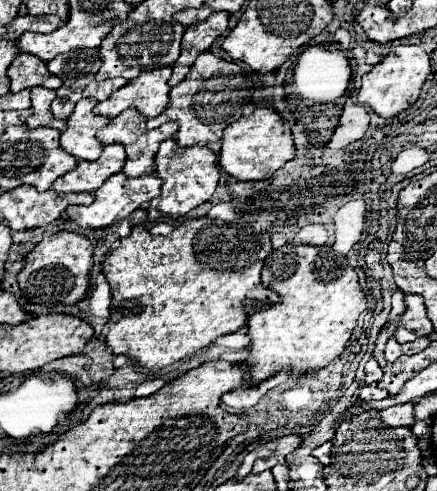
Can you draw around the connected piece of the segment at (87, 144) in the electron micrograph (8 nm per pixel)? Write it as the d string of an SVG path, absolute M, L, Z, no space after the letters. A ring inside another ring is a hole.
M95 98L79 100L73 114L67 118L67 130L61 134L61 148L77 160L97 160L103 150L95 134L109 124L109 118L95 116L91 112L95 104Z

